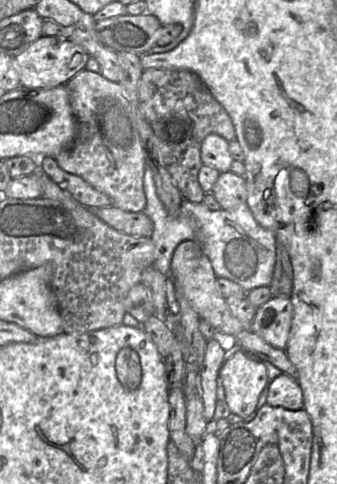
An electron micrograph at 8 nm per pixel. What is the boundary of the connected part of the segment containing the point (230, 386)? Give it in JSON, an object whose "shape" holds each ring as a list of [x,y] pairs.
{"shape":[[[238,351],[223,363],[220,376],[230,412],[243,418],[254,416],[257,412],[259,396],[267,383],[267,368],[262,363],[252,360],[246,354]]]}

